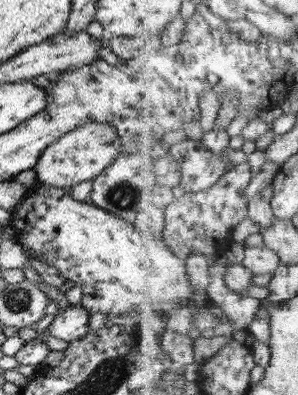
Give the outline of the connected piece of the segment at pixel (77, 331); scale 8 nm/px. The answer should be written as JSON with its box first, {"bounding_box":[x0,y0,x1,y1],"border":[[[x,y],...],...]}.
{"bounding_box":[47,305,90,342],"border":[[[72,305],[64,311],[60,311],[58,315],[50,321],[47,331],[56,339],[62,341],[73,342],[84,337],[88,330],[87,321],[90,312],[82,308],[82,305]]]}

